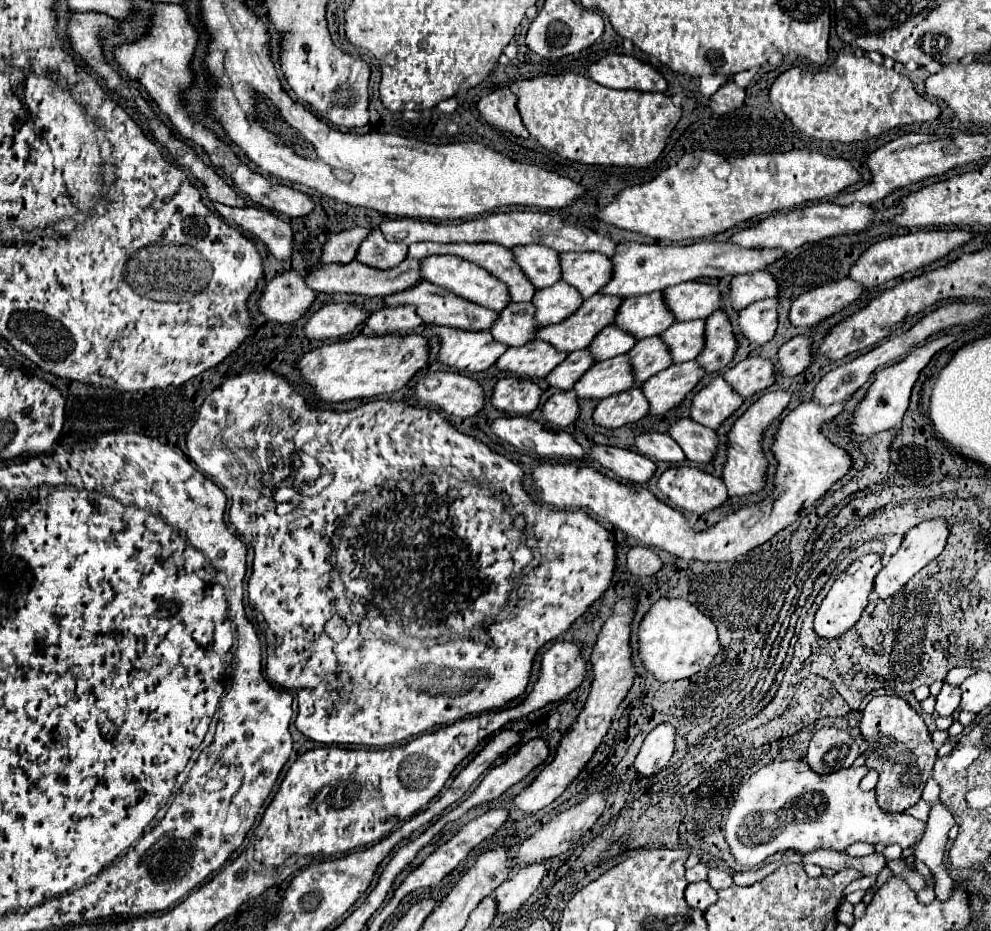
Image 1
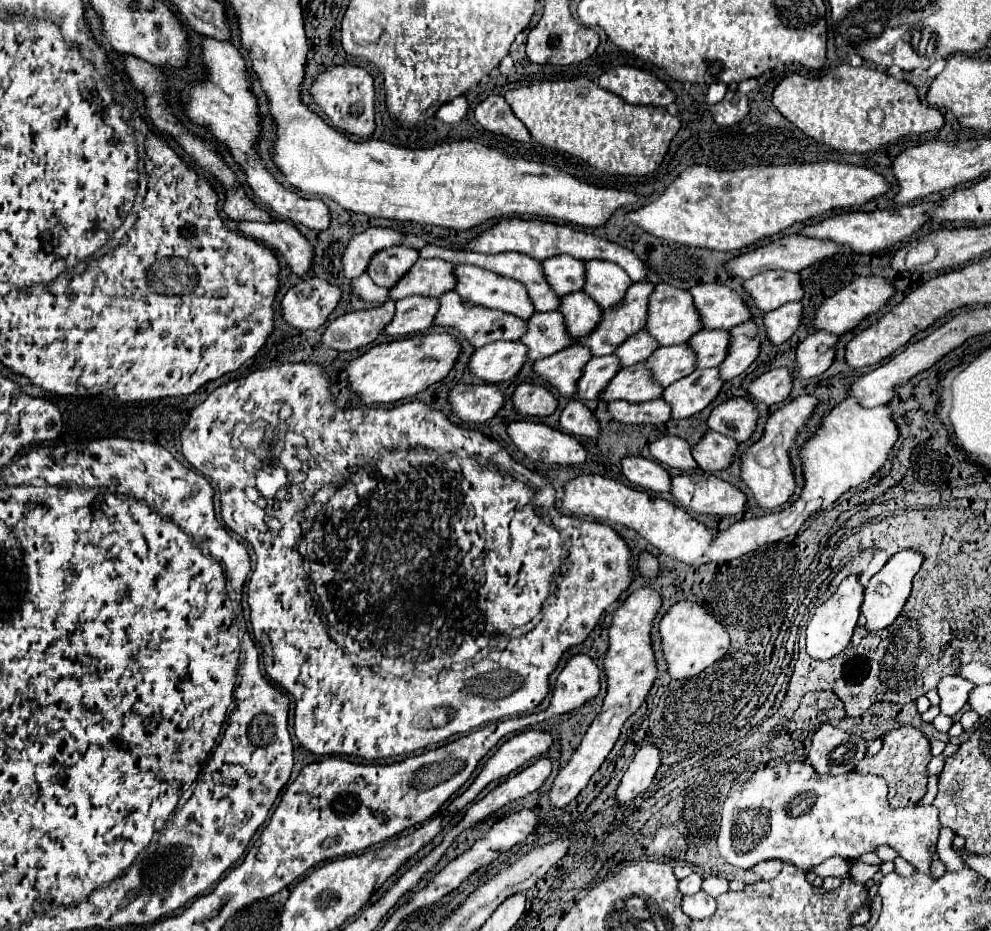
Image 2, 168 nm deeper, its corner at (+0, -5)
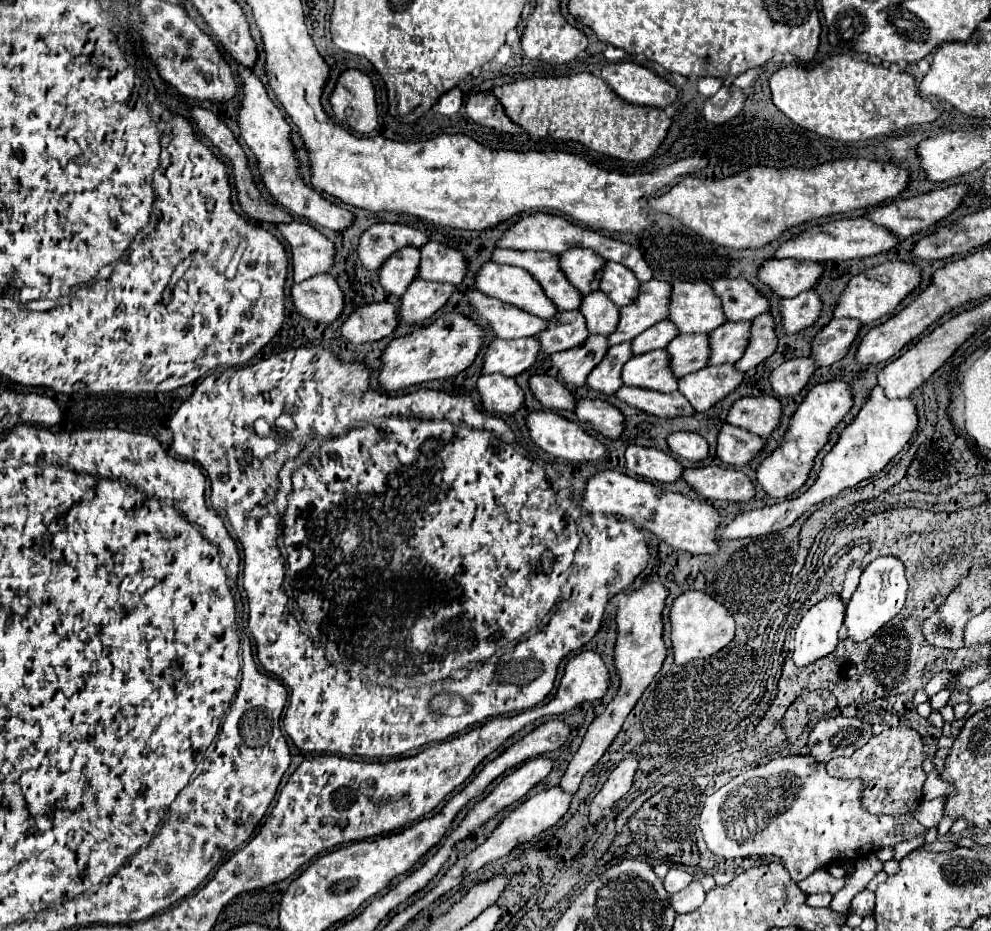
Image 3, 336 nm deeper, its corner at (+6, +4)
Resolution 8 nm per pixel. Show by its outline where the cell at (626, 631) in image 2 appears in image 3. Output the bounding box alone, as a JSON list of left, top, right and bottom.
[559,582,667,794]

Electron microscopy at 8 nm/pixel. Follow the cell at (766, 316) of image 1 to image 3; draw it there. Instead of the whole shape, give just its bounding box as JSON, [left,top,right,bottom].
[779,290,821,334]

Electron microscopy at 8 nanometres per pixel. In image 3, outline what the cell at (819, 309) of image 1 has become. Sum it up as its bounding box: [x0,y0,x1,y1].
[833,262,921,324]

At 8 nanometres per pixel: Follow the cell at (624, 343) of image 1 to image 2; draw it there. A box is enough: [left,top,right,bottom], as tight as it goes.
[615,331,659,367]

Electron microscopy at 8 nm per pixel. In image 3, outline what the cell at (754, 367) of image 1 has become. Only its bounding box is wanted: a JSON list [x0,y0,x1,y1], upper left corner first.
[769,358,815,396]

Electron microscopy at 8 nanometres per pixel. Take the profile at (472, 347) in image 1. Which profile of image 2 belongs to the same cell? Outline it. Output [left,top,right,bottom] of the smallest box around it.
[469,343,527,383]

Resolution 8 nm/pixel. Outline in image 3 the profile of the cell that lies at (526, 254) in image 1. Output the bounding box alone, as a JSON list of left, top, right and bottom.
[559,250,603,292]

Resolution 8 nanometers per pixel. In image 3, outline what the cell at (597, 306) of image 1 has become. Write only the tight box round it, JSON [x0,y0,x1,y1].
[607,278,671,346]

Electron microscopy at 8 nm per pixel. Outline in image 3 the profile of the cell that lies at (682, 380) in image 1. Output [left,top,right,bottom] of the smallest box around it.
[677,364,743,412]

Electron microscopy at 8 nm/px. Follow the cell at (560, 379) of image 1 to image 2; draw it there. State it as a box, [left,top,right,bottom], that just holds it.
[577,355,621,401]

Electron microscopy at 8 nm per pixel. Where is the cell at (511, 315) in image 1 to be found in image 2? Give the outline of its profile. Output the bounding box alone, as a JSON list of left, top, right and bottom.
[521,311,579,361]

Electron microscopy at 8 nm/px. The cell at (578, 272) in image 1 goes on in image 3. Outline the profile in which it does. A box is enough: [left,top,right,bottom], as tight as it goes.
[601,262,639,306]

